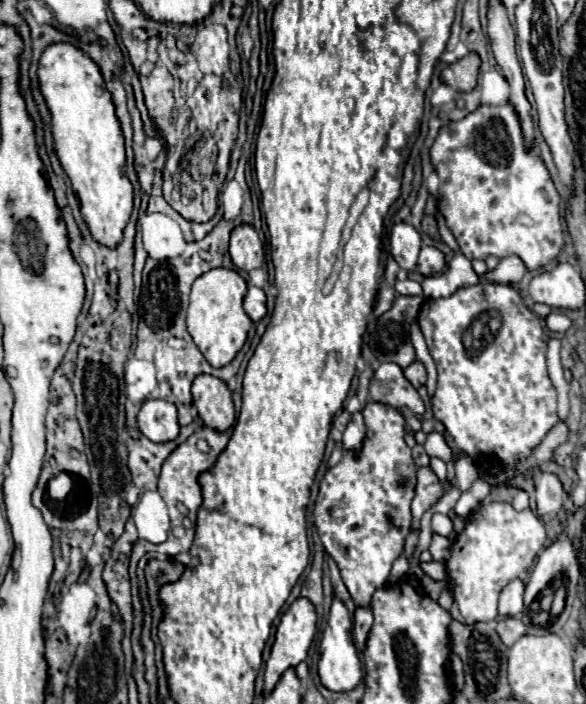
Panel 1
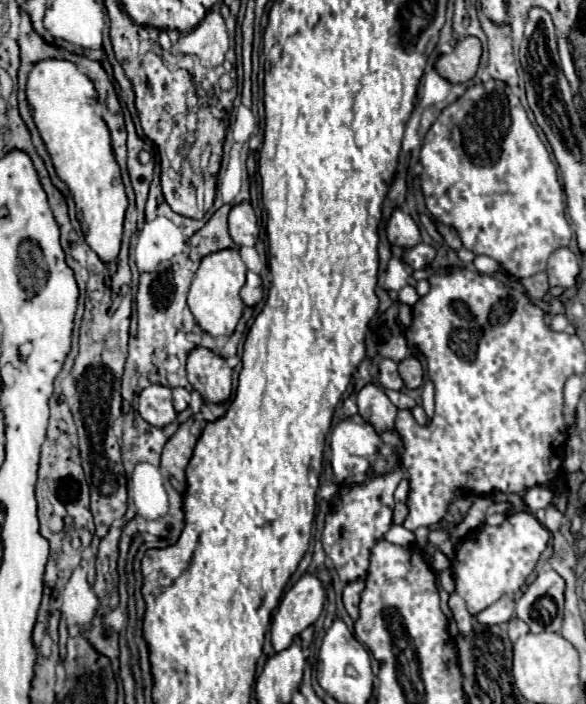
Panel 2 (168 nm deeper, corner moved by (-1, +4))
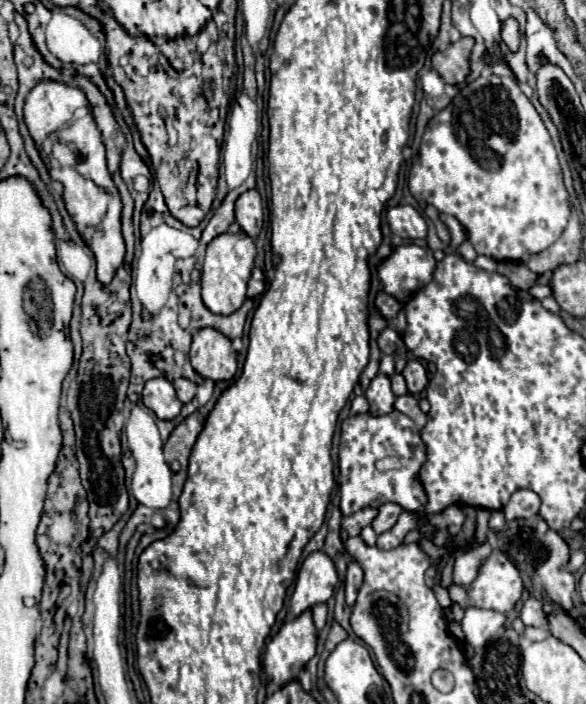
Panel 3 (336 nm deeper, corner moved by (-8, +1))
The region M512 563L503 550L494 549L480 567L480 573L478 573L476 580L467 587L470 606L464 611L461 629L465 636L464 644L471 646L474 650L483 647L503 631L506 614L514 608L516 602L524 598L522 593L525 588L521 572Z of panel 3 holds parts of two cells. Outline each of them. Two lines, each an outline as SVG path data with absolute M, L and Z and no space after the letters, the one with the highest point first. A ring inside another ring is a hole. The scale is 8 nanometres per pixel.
M494 549L480 567L480 573L478 573L476 580L467 587L469 605L474 608L495 610L495 612L501 612L504 615L509 613L516 602L524 598L522 593L525 589L520 570L512 563L503 550Z
M469 606L465 609L461 621L461 629L465 636L464 644L471 646L474 650L483 647L503 631L506 618L506 615L495 610Z

